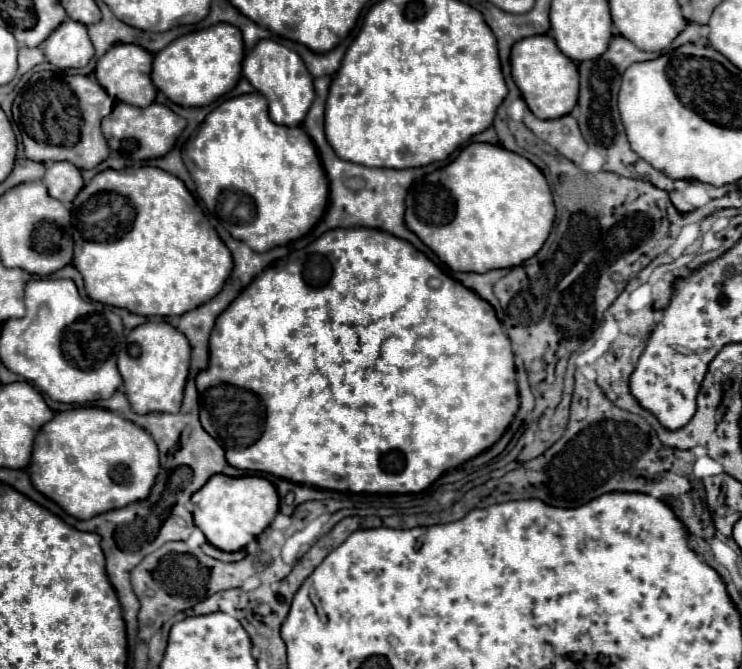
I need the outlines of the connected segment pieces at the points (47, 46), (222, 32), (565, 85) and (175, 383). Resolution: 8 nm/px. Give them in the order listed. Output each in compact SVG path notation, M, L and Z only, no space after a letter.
M64 20L40 46L46 60L56 68L82 68L94 56L86 26L74 20Z
M214 24L206 30L176 38L154 56L152 82L174 104L180 106L208 106L230 92L242 70L244 46L242 34L232 24Z
M548 34L528 36L518 40L512 46L510 66L512 66L512 78L520 88L524 102L528 104L528 108L536 118L560 118L562 114L568 114L574 108L578 98L576 62L566 58Z
M144 322L136 326L118 352L118 370L124 380L124 394L134 412L180 412L184 384L190 366L190 344L182 332L168 322Z

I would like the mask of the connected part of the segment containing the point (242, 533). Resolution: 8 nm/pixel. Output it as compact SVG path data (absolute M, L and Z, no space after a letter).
M216 474L192 496L194 504L194 524L204 532L208 542L224 552L236 552L246 548L258 534L262 534L272 516L278 512L276 488L262 476L242 476L230 478Z

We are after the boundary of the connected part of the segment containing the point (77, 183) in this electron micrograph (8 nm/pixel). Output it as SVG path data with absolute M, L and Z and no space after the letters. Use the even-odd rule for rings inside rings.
M52 162L46 168L42 182L48 188L48 194L64 204L70 204L78 190L84 186L80 170L70 162Z

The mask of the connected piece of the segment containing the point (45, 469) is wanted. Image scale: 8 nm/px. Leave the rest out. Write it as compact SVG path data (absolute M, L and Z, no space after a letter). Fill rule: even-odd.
M96 406L58 412L44 424L28 466L34 488L82 520L144 500L158 470L158 446L152 436L116 412Z

